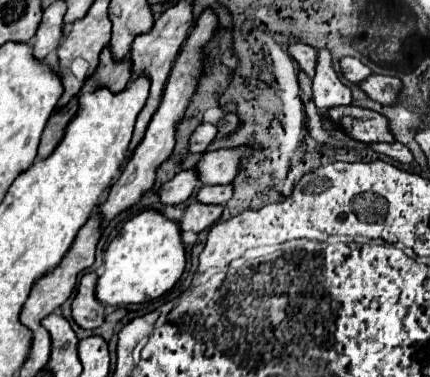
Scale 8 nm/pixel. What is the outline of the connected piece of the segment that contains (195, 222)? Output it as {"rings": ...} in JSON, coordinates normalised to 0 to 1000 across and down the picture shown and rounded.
{"rings":[[[449,536],[426,578],[421,578],[421,610],[449,610],[449,615],[467,615],[467,610],[481,610],[491,605],[509,578],[514,578],[514,562],[519,562],[519,546],[505,546],[505,541],[467,541],[467,536]]]}

